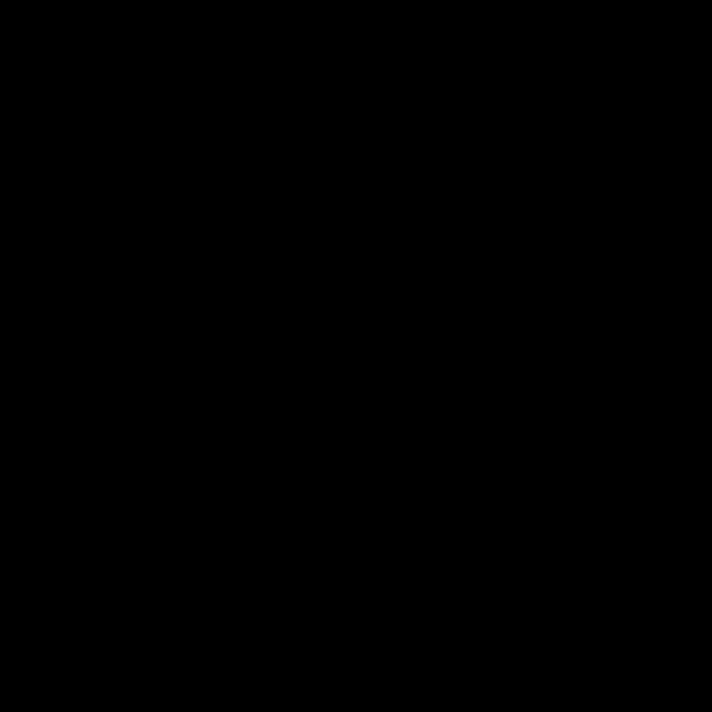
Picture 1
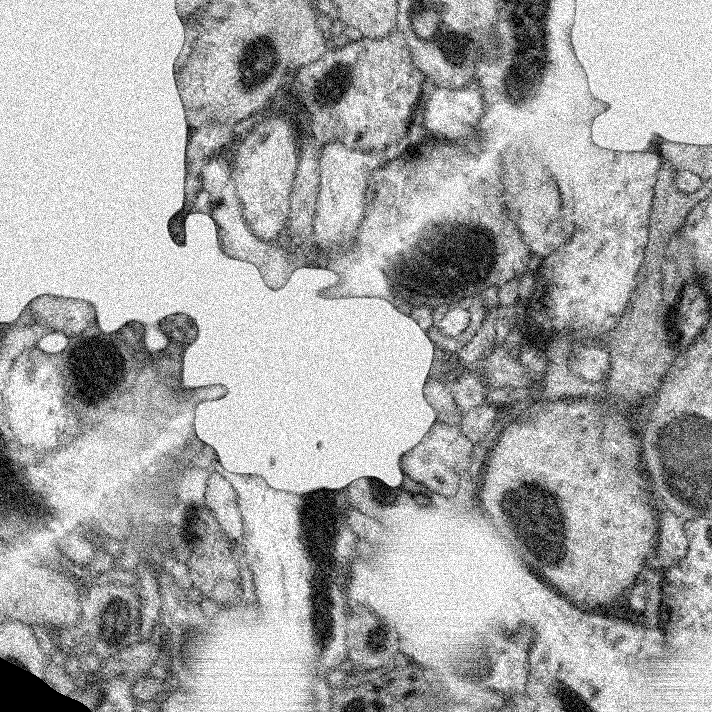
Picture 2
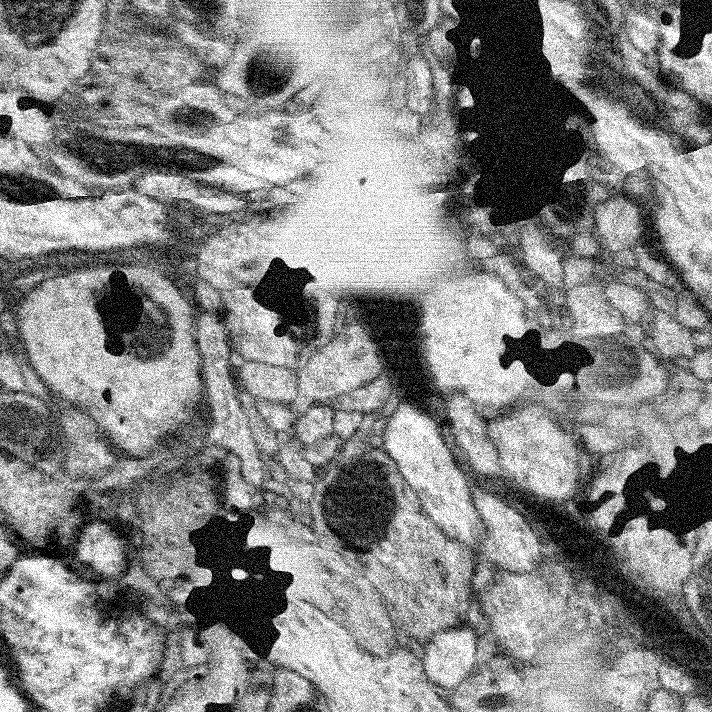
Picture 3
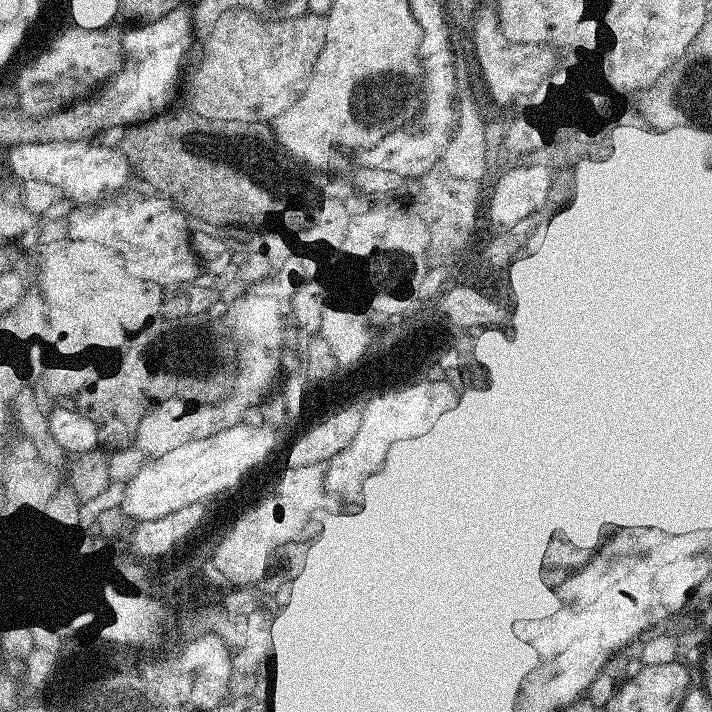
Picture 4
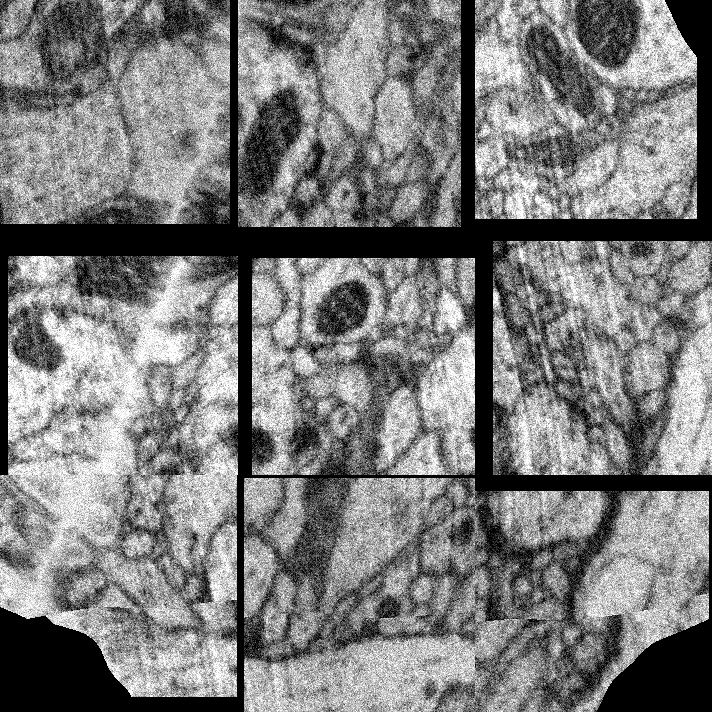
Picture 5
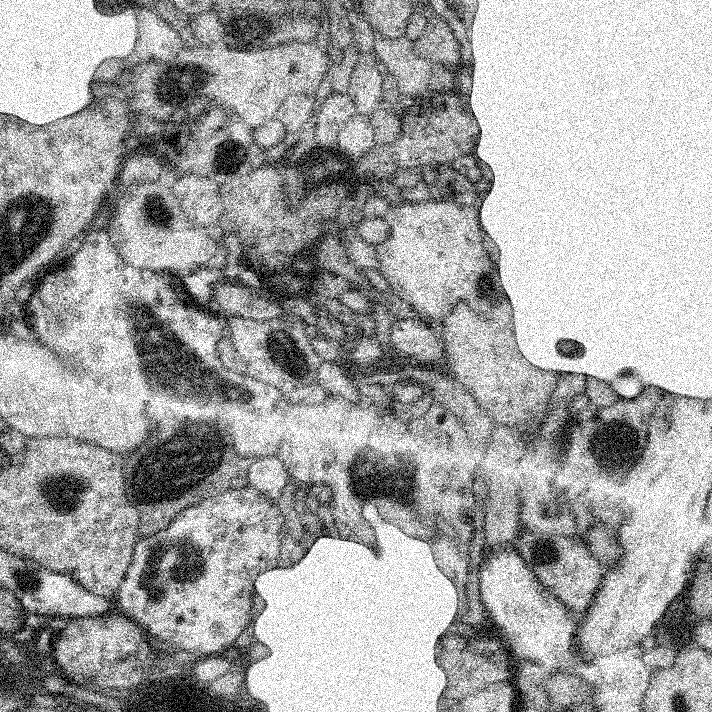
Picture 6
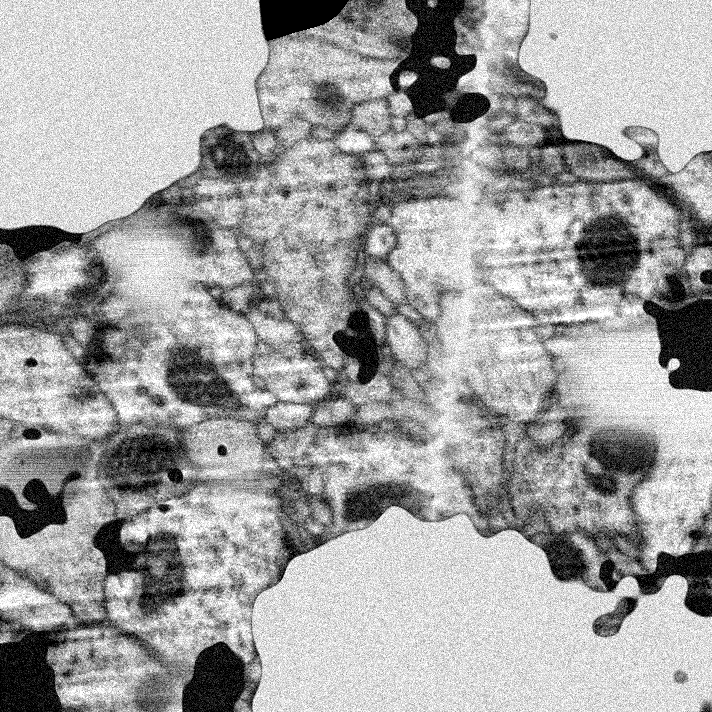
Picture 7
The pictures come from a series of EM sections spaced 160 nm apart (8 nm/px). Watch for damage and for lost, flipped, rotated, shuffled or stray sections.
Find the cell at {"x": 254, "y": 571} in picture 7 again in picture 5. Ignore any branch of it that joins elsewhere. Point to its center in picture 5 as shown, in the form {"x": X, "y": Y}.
{"x": 30, "y": 372}

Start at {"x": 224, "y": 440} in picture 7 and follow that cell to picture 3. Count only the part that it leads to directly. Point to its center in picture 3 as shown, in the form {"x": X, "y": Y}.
{"x": 277, "y": 384}

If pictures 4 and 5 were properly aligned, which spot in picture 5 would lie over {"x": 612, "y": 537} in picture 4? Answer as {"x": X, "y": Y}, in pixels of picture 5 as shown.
{"x": 678, "y": 382}

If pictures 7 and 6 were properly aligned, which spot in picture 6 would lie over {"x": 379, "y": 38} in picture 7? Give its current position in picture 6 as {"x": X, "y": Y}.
{"x": 369, "y": 29}

